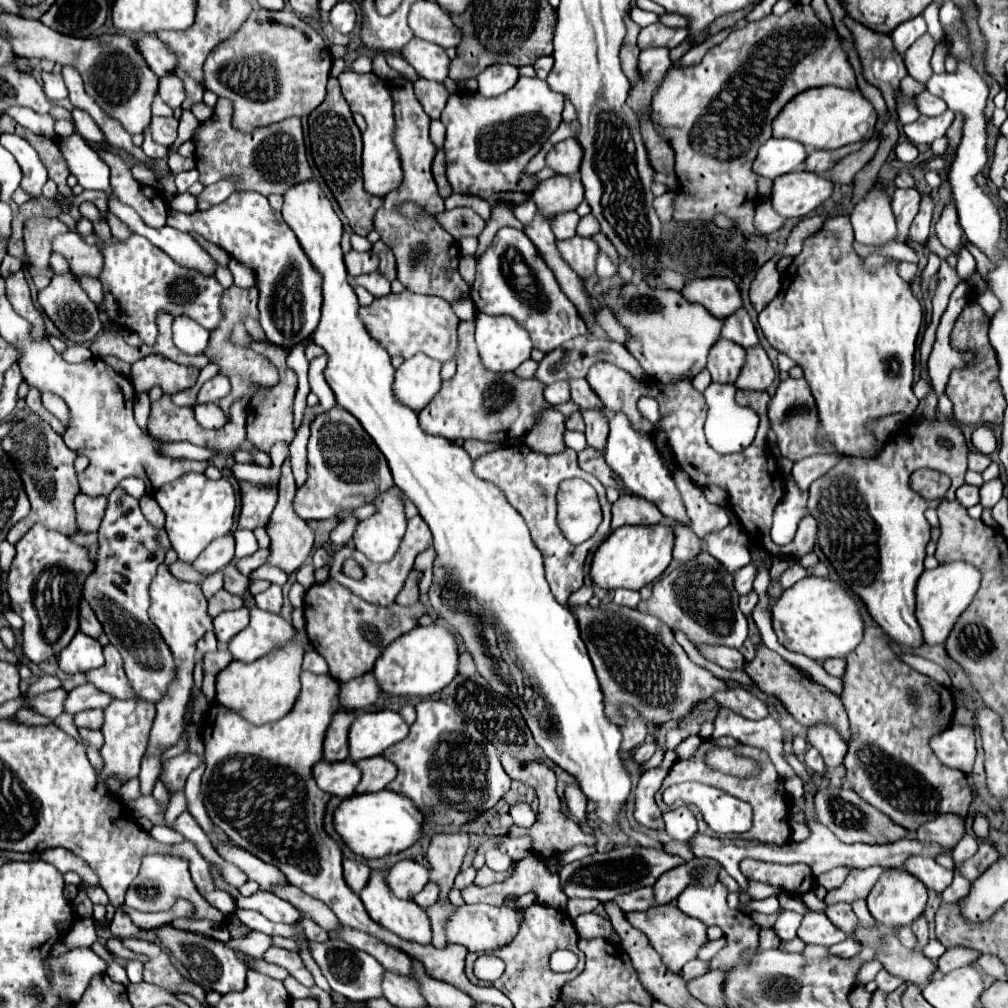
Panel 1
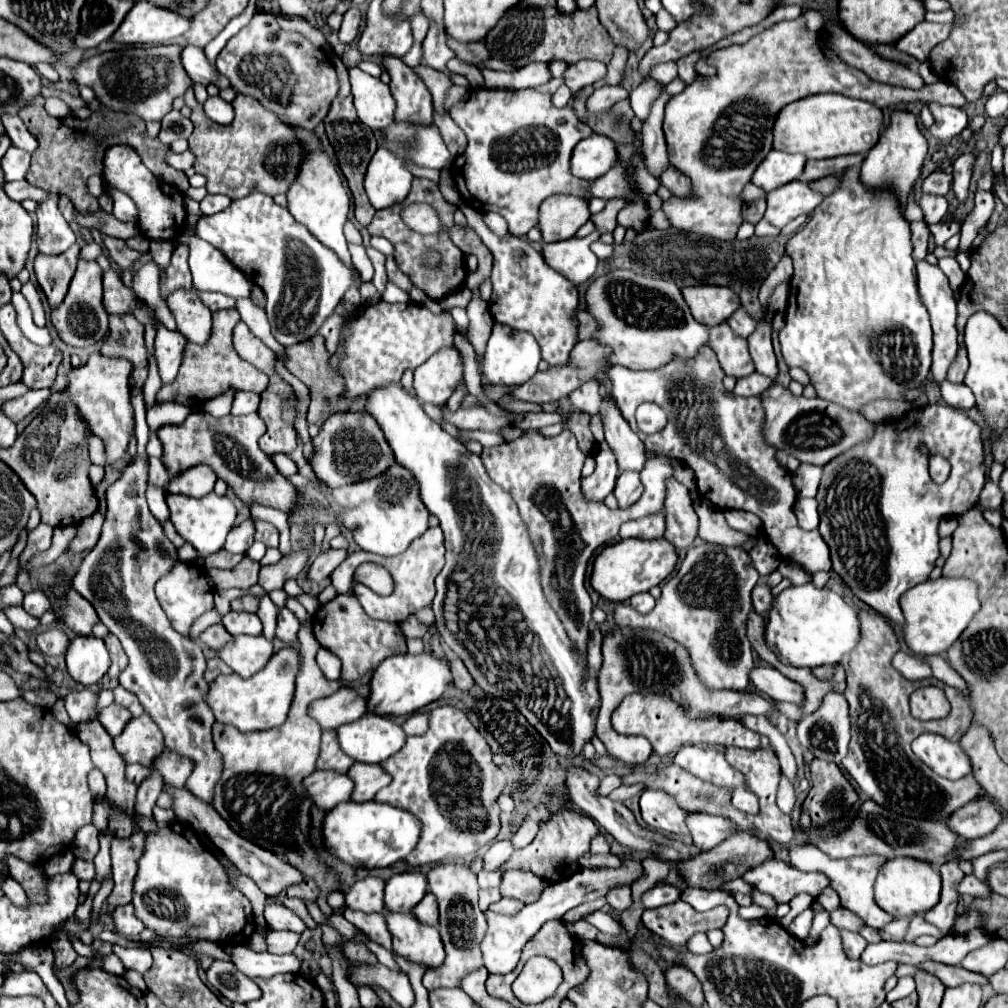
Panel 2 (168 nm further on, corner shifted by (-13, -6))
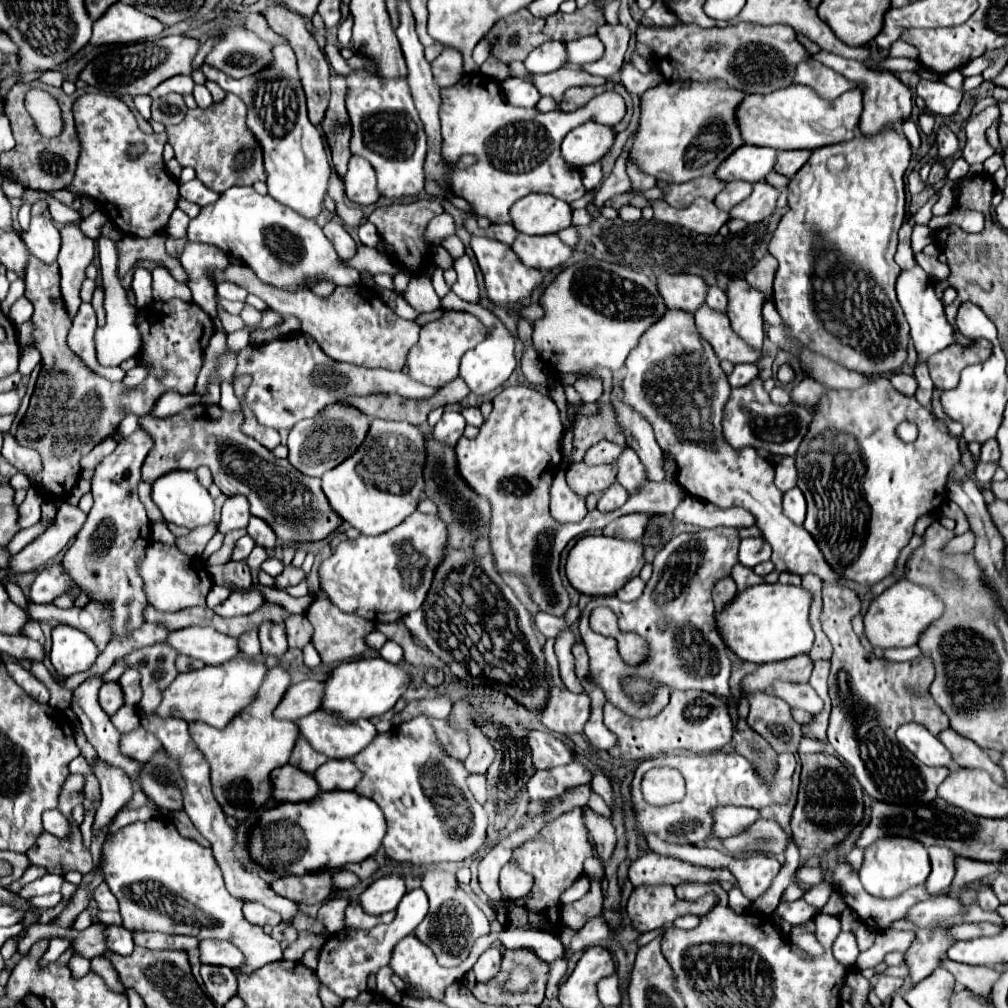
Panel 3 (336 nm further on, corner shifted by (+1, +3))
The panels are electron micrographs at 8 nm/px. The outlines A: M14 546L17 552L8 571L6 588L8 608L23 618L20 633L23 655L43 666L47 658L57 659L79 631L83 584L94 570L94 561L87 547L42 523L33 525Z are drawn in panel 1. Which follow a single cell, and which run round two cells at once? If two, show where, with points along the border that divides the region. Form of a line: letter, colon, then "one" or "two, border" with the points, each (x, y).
A: one

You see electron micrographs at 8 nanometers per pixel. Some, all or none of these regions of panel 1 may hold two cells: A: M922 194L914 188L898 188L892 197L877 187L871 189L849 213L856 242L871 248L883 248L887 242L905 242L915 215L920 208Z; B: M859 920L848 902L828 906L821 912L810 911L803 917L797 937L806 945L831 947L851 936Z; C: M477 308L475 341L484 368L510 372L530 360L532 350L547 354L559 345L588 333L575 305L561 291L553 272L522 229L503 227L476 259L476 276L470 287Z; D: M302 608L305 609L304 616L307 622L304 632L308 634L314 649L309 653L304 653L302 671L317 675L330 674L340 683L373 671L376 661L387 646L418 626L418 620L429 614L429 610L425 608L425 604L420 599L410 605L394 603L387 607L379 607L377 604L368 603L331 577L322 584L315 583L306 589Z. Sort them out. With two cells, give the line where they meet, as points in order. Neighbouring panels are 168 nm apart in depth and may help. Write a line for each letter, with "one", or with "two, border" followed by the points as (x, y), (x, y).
A: two, border (890, 197), (889, 205), (895, 219), (898, 240)
B: two, border (822, 912), (832, 923), (849, 935)
C: two, border (478, 312), (510, 315), (527, 332), (534, 348)
D: two, border (314, 650), (326, 662), (328, 673)

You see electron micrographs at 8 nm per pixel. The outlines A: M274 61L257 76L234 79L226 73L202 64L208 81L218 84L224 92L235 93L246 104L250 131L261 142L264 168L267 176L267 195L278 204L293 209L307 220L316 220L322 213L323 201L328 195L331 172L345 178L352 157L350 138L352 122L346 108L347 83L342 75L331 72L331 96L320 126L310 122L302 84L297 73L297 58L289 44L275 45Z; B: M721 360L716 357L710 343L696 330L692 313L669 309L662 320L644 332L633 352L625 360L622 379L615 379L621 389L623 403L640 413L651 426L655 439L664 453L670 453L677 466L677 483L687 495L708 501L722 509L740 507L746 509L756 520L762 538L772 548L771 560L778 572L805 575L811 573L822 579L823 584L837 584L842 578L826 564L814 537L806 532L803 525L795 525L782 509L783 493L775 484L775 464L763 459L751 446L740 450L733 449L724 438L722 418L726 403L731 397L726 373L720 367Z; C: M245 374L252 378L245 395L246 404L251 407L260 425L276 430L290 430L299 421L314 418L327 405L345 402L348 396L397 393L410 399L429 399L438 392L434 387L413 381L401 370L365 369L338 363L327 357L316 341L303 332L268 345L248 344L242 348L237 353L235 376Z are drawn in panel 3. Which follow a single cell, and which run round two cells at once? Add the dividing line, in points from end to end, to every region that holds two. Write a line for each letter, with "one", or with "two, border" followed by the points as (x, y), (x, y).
A: two, border (319, 126), (327, 148), (330, 165), (334, 170)
B: one
C: one

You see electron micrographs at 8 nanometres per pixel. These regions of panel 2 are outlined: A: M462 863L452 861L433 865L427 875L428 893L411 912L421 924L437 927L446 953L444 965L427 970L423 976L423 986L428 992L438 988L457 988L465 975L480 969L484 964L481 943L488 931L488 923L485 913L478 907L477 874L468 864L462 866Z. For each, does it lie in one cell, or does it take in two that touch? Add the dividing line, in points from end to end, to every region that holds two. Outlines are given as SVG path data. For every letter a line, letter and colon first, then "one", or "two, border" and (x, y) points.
A: two, border (428, 892), (437, 901), (437, 926)

